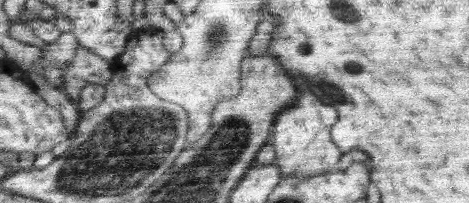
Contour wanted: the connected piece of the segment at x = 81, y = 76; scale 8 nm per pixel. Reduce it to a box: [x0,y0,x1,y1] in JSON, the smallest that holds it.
[63,47,113,102]

